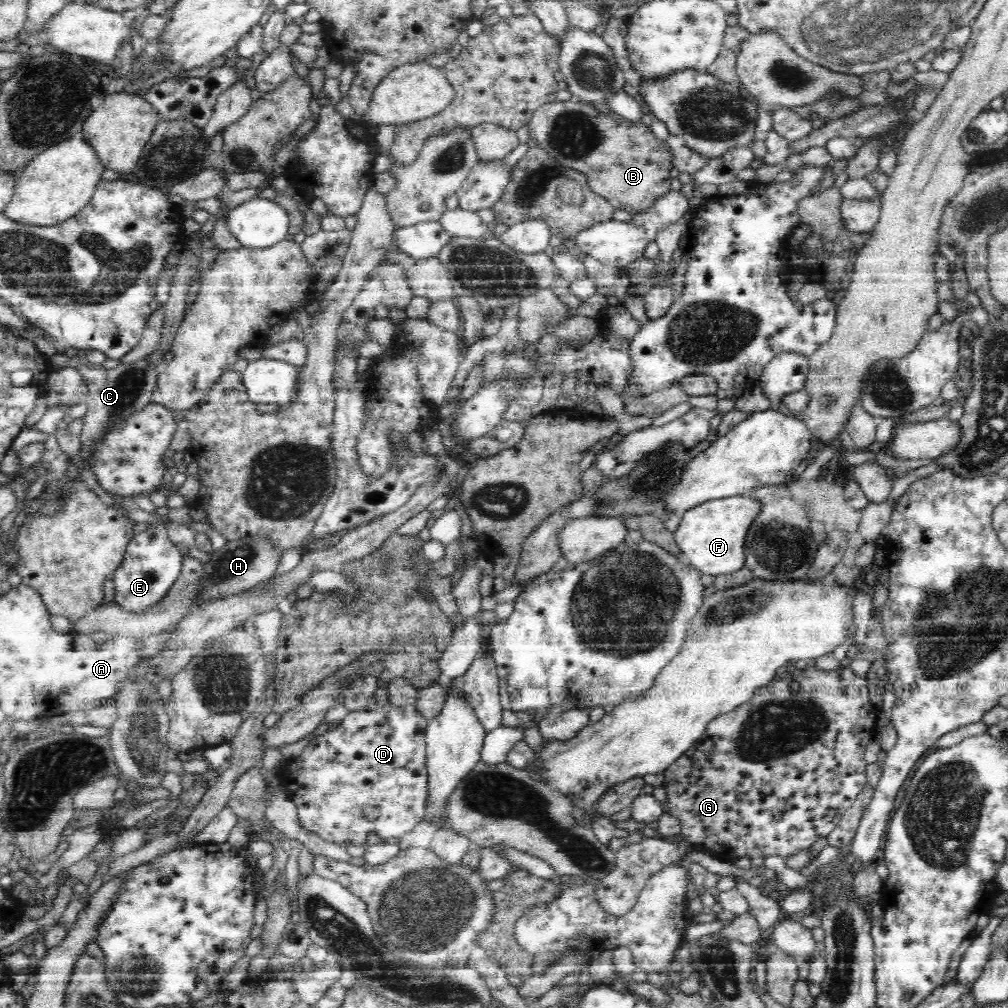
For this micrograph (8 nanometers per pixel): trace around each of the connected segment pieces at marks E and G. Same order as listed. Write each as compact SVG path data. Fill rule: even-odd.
M168 520L158 525L150 525L129 541L125 556L113 576L115 586L114 601L126 612L134 612L142 615L143 612L150 611L162 602L164 596L168 594L175 582L181 575L182 562L186 558L186 553L170 541L168 537Z
M842 668L842 670L832 669L828 671L802 670L794 674L796 680L796 694L794 694L794 682L790 678L774 680L770 686L761 685L756 694L750 697L752 700L745 701L732 712L722 713L708 722L704 736L690 748L676 762L668 765L663 773L665 782L663 786L667 794L668 813L675 816L682 822L682 837L686 838L695 848L707 851L714 858L720 858L724 862L734 862L738 858L766 857L778 855L784 858L796 854L804 849L809 849L816 840L828 836L830 832L839 824L841 817L852 806L853 801L858 798L858 794L864 790L868 778L866 777L866 760L864 759L865 750L870 740L874 740L877 729L878 709L870 703L868 695L868 683L866 678L856 676L852 670Z

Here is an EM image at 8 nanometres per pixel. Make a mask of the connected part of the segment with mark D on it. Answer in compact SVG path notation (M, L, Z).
M376 701L368 703L366 708L355 710L348 713L348 716L340 722L340 724L332 729L324 729L319 731L316 736L312 737L312 742L306 746L306 750L292 762L288 764L282 774L278 774L284 782L283 787L287 792L288 798L294 804L294 810L297 814L297 822L304 830L312 830L312 834L316 834L323 842L354 842L354 844L364 844L368 840L368 834L380 834L382 838L401 838L410 832L424 816L425 802L427 798L428 777L427 777L427 744L425 741L425 728L427 720L421 718L419 712L413 706L396 707L388 703L387 705L380 706Z

